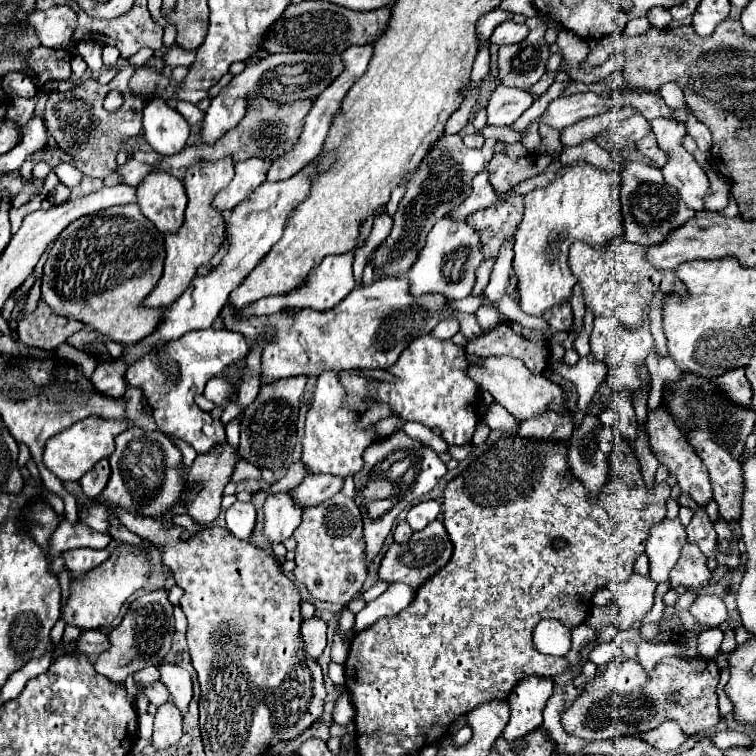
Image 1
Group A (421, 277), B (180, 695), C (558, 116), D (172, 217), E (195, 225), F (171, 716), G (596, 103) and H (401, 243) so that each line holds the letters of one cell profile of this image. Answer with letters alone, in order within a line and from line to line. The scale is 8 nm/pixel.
A
B
C G
D
E
F
H

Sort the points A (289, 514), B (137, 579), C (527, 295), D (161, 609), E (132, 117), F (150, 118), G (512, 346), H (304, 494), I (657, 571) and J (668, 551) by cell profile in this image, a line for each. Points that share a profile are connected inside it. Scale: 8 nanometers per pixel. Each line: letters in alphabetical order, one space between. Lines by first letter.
A
B
C
D
E
F
G
H
I J

